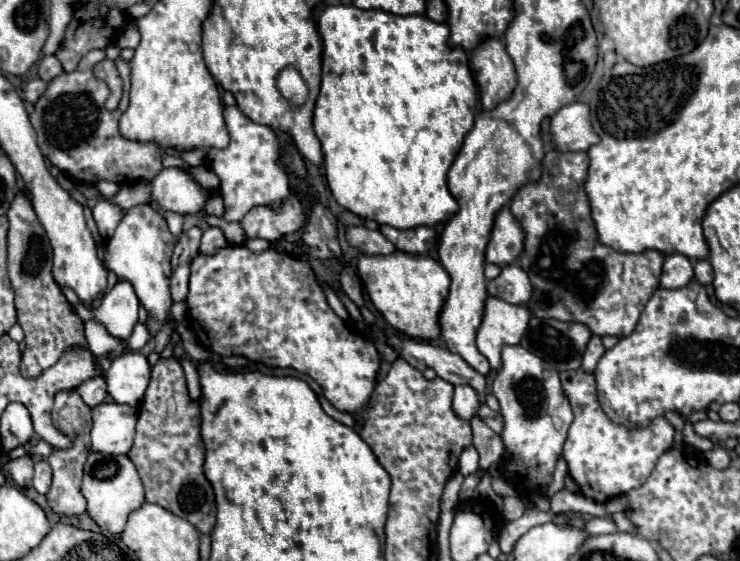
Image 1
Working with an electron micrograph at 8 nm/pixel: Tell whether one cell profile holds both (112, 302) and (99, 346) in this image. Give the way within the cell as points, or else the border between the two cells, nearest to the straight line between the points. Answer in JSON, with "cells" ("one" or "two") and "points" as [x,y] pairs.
{"cells":"two","points":[[84,321],[94,319],[97,323],[103,324],[103,327],[106,327],[106,330],[110,332],[112,336],[115,336],[117,339],[128,340]]}

